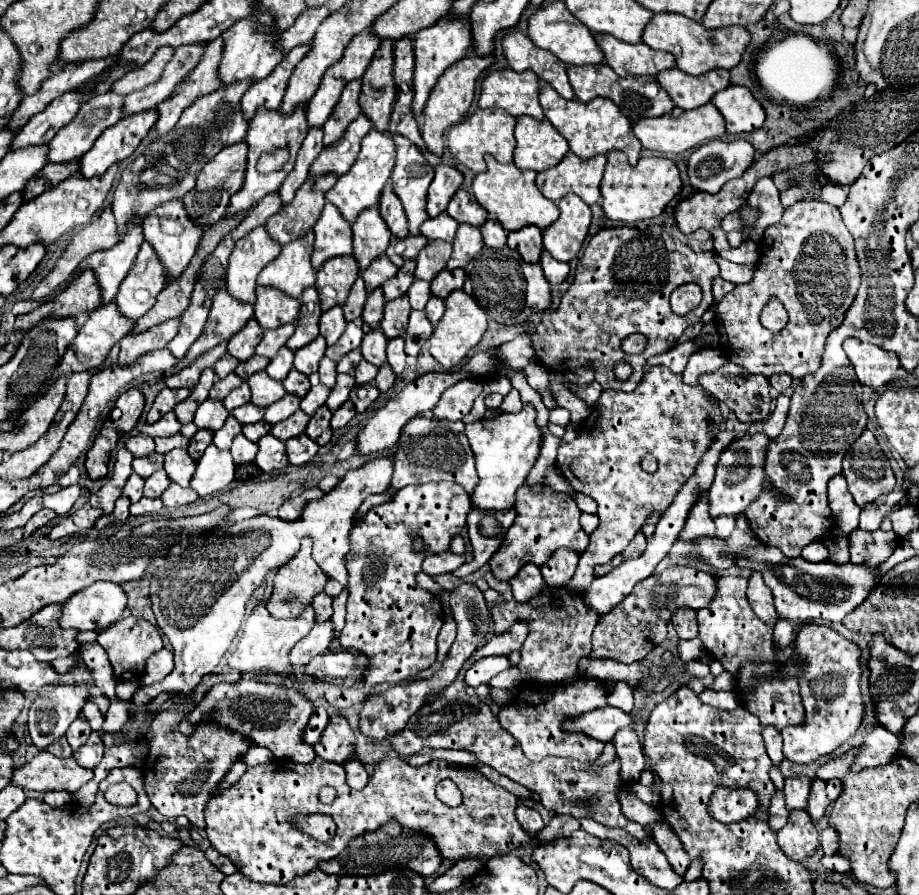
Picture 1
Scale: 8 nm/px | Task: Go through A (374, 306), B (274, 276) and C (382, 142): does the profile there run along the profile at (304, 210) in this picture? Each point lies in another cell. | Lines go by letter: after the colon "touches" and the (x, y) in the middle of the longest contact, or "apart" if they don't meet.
A: apart
B: touches (297, 238)
C: touches (329, 189)

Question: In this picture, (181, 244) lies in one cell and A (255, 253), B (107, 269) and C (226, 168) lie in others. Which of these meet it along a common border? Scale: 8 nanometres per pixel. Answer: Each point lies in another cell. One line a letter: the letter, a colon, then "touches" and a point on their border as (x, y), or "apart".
A: apart
B: touches (142, 232)
C: touches (189, 214)

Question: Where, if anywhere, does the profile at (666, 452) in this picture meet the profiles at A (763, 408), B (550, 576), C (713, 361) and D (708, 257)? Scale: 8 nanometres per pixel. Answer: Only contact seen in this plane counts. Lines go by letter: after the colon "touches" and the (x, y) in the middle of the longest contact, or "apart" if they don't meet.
A: touches (708, 393)
B: touches (575, 569)
C: touches (687, 382)
D: touches (624, 391)

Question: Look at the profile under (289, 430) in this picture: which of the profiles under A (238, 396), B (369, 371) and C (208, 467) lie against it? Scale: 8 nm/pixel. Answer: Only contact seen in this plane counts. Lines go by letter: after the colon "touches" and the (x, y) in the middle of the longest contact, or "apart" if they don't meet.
A: apart
B: apart
C: apart

